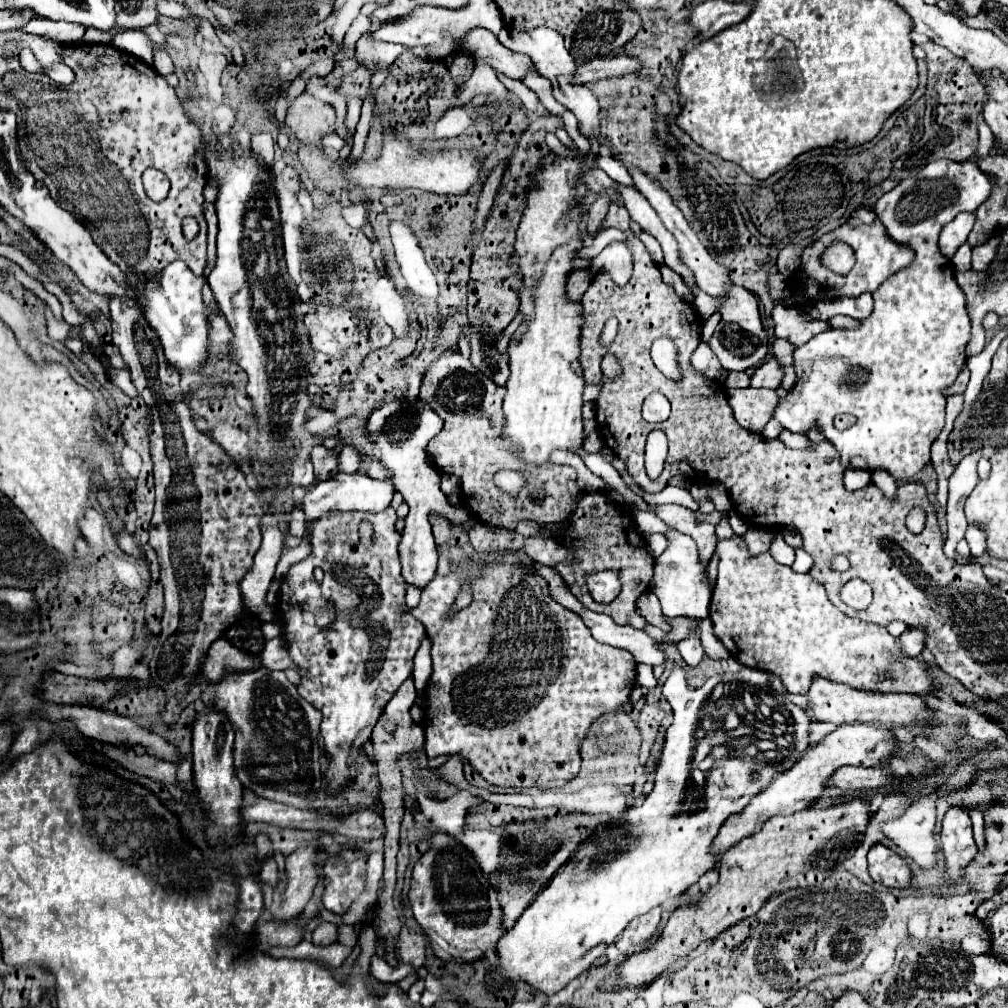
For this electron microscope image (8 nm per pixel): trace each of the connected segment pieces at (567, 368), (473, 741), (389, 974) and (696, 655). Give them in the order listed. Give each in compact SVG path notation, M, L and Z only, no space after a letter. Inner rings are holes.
M585 134L585 138L589 140L589 144L591 144L591 150L589 152L579 152L577 148L575 148L575 152L577 152L577 156L561 156L561 154L555 154L555 152L549 152L547 156L545 156L545 162L541 162L541 170L537 170L537 174L533 174L533 190L529 190L529 194L527 194L527 204L525 204L525 210L523 210L523 216L521 216L521 222L519 222L519 230L517 230L517 238L515 238L515 246L513 246L513 258L511 258L511 264L513 266L519 266L519 274L521 274L521 286L517 288L517 296L519 296L519 314L523 314L523 322L521 322L521 326L517 328L517 332L513 334L513 338L511 338L511 342L509 342L509 370L511 370L511 374L509 374L509 380L507 380L507 384L505 384L505 388L507 388L507 394L505 394L505 400L503 400L503 412L505 412L505 428L503 428L503 438L505 438L505 442L509 442L511 446L513 446L513 450L527 462L527 464L545 464L547 462L547 456L553 452L553 450L569 450L569 452L577 452L581 446L583 446L583 442L581 442L581 432L583 432L583 424L581 424L581 406L583 406L583 386L585 386L585 380L583 380L583 370L581 370L581 362L579 362L579 342L581 342L581 324L585 324L583 322L583 306L579 304L579 302L573 302L571 298L569 298L569 294L567 294L567 280L569 280L569 274L573 272L573 260L575 260L575 252L577 250L581 250L583 248L583 236L581 236L581 222L583 222L583 218L585 218L585 212L583 212L583 208L581 208L581 202L583 202L583 198L587 196L587 186L581 182L581 174L587 170L587 168L593 168L595 166L595 160L597 160L597 156L599 156L599 150L601 150L601 146L599 146L599 142L597 142L597 138L593 138L593 134Z
M451 546L449 554L455 560L453 572L435 576L425 586L421 604L411 610L433 640L433 674L425 688L427 758L459 754L493 786L561 788L579 772L579 742L593 720L629 702L635 686L633 656L625 650L599 644L577 614L559 606L549 596L547 582L539 574L505 564L485 564L479 572L479 566L471 564L461 548ZM463 580L469 580L473 586L473 602L453 618L445 618Z
M373 956L371 958L371 974L379 980L379 982L383 982L383 984L395 984L395 982L399 982L401 978L405 978L405 976L409 976L409 974L413 974L415 972L415 968L413 966L409 966L409 964L399 964L397 968L393 968L393 966L389 966L387 962L385 962L385 958L381 958L381 956Z
M697 636L683 640L681 644L677 644L677 648L679 648L679 654L687 666L697 666L703 658L703 648L701 648L701 642Z

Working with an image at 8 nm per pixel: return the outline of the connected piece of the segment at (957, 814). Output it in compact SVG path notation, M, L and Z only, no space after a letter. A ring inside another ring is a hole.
M949 808L943 818L941 842L945 844L943 854L947 858L947 868L951 880L961 882L965 868L977 854L977 846L973 840L973 830L969 822L969 814L961 808Z

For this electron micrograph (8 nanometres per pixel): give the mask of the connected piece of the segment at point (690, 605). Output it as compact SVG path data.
M669 528L665 538L669 540L669 548L655 559L653 575L653 592L657 594L663 606L663 614L667 618L677 618L677 616L707 618L709 602L711 602L711 588L709 588L709 578L705 576L705 568L699 558L697 544L689 536L683 536L673 528Z

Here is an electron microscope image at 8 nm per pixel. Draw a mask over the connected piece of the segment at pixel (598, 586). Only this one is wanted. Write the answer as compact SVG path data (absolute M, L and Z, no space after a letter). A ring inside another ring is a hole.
M601 570L587 576L587 588L599 603L610 603L621 592L621 580L615 570Z

